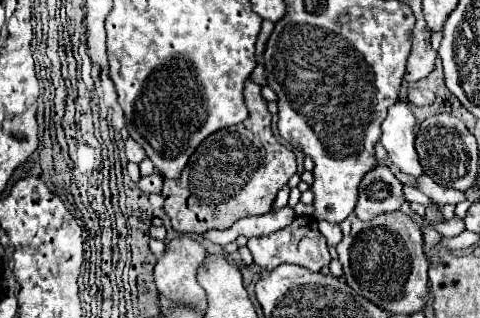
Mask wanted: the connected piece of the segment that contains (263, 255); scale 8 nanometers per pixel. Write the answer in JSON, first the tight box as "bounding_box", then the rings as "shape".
{"bounding_box":[247,215,331,273],"shape":[[[309,215],[295,217],[291,225],[287,225],[285,229],[281,229],[277,233],[251,237],[247,247],[253,253],[255,263],[265,271],[271,271],[271,269],[275,269],[277,265],[283,265],[283,263],[295,263],[295,265],[301,265],[301,267],[317,273],[317,271],[321,271],[323,267],[327,267],[331,263],[325,237],[317,229],[317,219],[313,219]]]}

